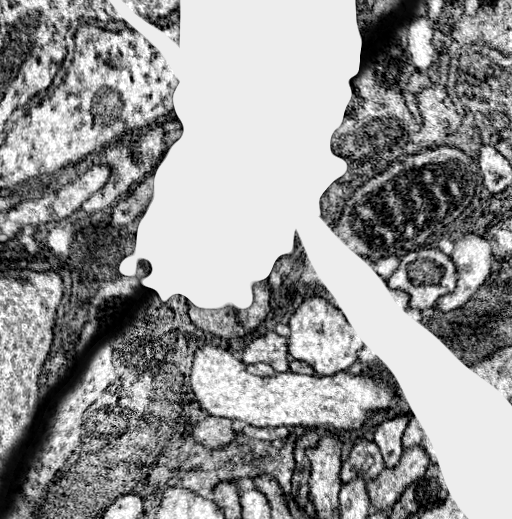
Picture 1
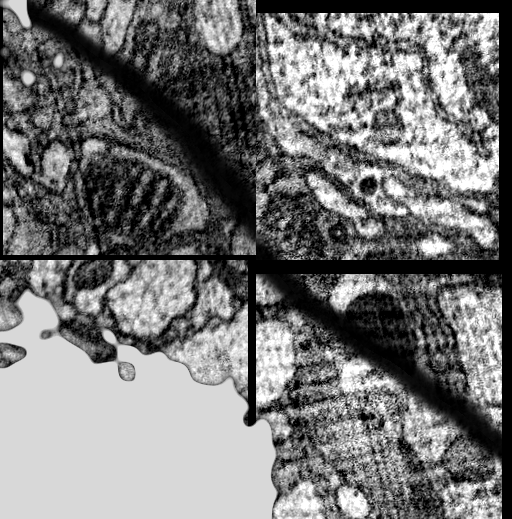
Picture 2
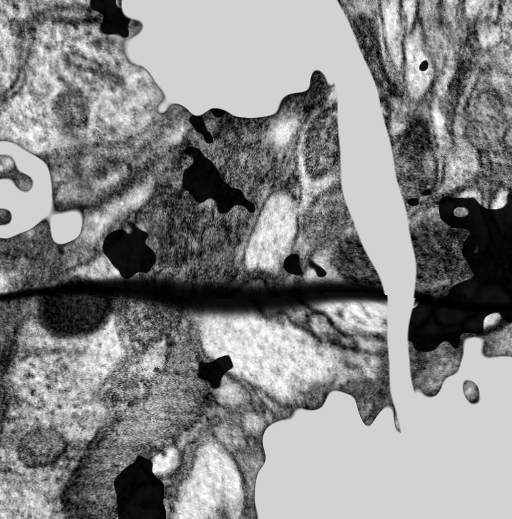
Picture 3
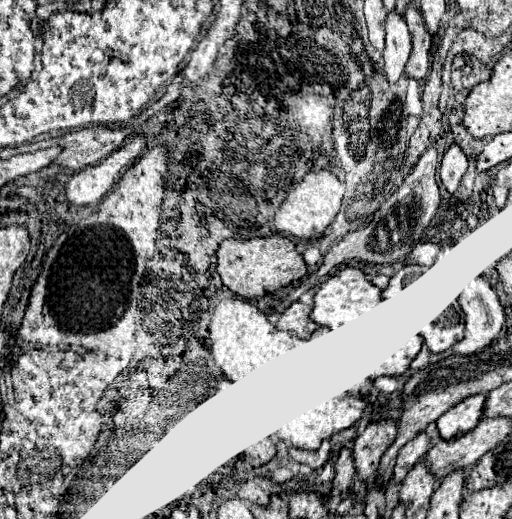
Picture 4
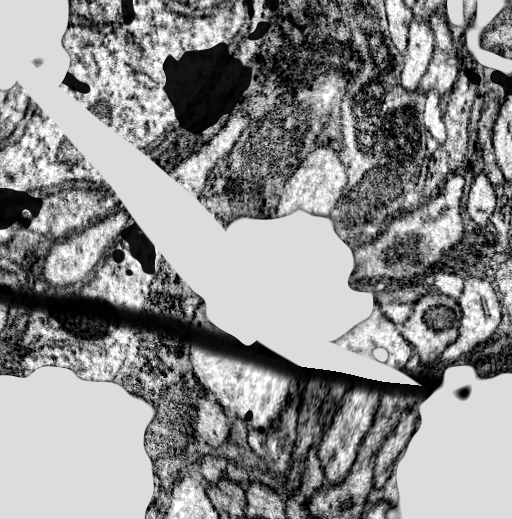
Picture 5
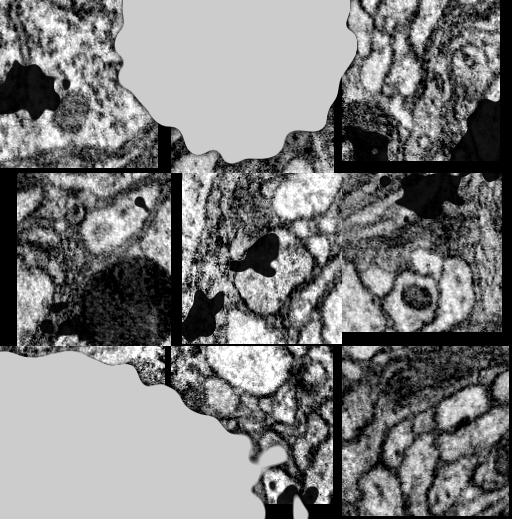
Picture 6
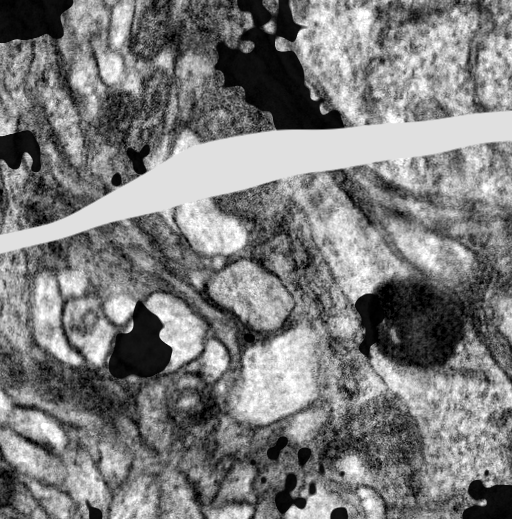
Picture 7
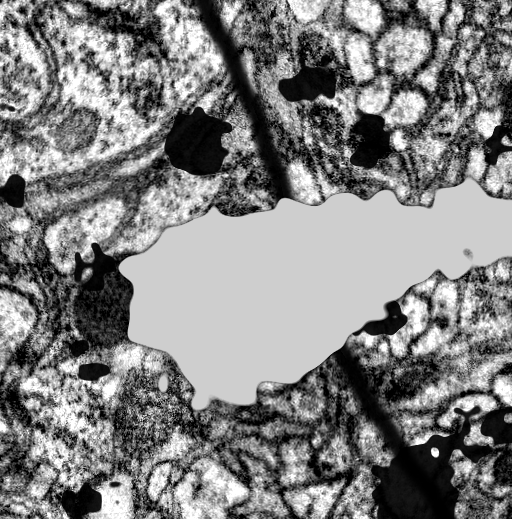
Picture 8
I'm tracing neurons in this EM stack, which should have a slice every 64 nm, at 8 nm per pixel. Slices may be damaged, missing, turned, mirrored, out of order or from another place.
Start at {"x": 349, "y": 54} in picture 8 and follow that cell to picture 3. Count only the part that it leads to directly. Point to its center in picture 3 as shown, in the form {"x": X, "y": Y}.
{"x": 391, "y": 0}

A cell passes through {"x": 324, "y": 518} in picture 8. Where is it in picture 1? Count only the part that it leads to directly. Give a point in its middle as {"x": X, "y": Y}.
{"x": 255, "y": 507}

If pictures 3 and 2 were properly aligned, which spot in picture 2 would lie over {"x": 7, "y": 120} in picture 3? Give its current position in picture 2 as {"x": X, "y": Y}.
{"x": 453, "y": 143}

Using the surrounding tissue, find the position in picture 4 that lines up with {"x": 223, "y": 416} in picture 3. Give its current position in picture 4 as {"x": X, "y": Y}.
{"x": 252, "y": 476}

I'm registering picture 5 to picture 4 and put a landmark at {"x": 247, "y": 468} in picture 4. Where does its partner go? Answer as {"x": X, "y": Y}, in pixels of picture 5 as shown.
{"x": 205, "y": 449}

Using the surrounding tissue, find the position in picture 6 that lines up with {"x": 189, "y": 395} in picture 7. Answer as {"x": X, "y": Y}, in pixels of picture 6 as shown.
{"x": 316, "y": 367}

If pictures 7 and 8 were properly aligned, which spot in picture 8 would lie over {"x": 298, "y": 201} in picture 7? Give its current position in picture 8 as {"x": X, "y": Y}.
{"x": 233, "y": 158}

